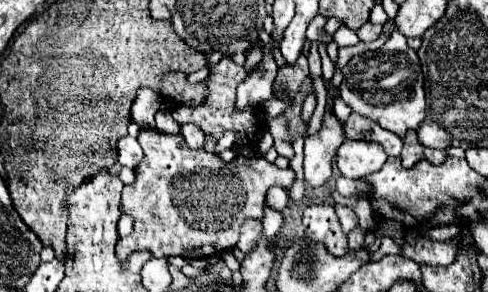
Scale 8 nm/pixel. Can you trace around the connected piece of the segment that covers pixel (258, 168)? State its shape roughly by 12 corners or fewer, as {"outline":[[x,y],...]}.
{"outline":[[144,128],[122,190],[138,250],[204,258],[264,218],[292,168],[222,162]]}

